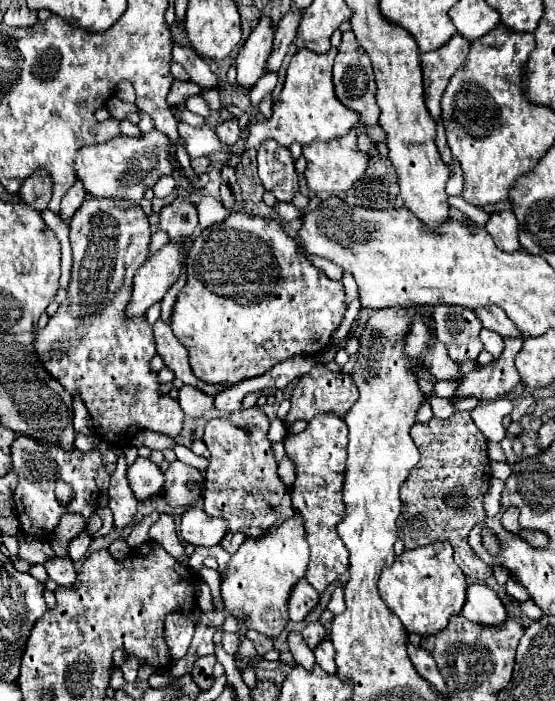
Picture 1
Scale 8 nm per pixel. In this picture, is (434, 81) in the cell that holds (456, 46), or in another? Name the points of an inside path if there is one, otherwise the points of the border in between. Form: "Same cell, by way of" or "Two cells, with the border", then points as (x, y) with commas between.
Same cell, by way of (445, 64)

